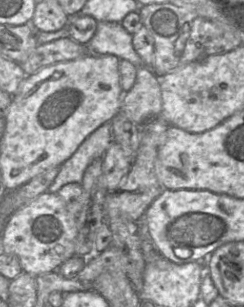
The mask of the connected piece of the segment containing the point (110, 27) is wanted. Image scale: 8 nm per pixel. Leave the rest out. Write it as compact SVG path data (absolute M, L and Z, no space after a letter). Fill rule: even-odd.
M98 22L92 39L85 44L87 53L111 54L128 60L136 68L144 66L132 45L132 35L118 22Z

